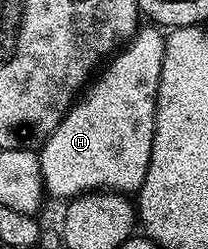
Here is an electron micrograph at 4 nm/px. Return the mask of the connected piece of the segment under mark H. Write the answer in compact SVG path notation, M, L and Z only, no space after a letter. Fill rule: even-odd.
M142 25L131 41L126 42L112 55L108 65L92 79L88 89L69 107L65 119L49 133L39 150L41 179L50 199L72 200L79 194L94 192L116 192L129 196L141 189L151 160L157 115L157 89L164 51L165 34L156 25Z

